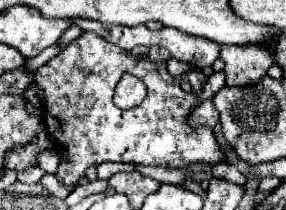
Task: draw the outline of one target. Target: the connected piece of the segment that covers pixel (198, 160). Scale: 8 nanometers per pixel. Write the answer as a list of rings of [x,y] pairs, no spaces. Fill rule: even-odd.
[[[84,32],[80,38],[70,42],[58,56],[54,56],[44,66],[40,66],[34,76],[36,86],[42,88],[42,92],[46,92],[46,106],[44,106],[46,128],[52,134],[52,138],[56,138],[58,144],[62,144],[64,150],[68,150],[68,160],[60,162],[60,168],[56,172],[58,180],[64,184],[78,184],[78,180],[84,176],[88,166],[98,166],[102,162],[132,162],[132,164],[168,166],[168,168],[184,168],[190,164],[214,166],[226,162],[226,152],[216,142],[212,128],[208,126],[192,128],[188,124],[190,114],[200,104],[198,94],[202,92],[206,80],[208,78],[198,70],[188,70],[186,74],[172,78],[166,70],[166,62],[136,58],[130,52],[118,48],[116,44],[106,42],[102,36],[94,32]],[[124,74],[134,74],[136,78],[144,80],[148,88],[148,96],[144,98],[144,102],[130,110],[120,110],[112,102],[114,88]]]

